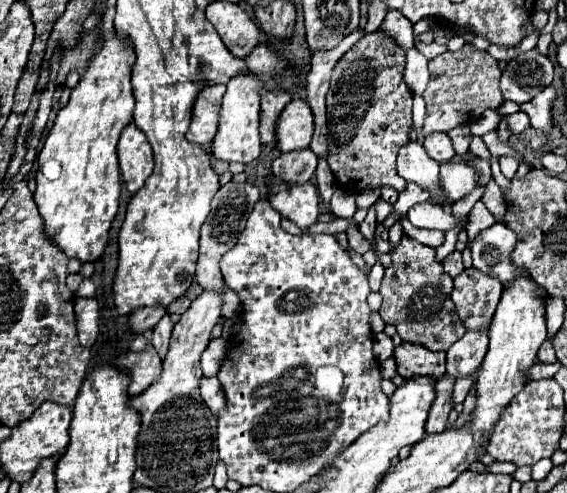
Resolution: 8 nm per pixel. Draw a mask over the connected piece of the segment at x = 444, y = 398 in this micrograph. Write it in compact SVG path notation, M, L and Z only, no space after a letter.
M443 375L437 381L437 399L429 411L425 433L443 433L447 429L447 417L449 417L449 411L453 409L451 391L453 391L453 383L451 379L447 379L447 375Z

